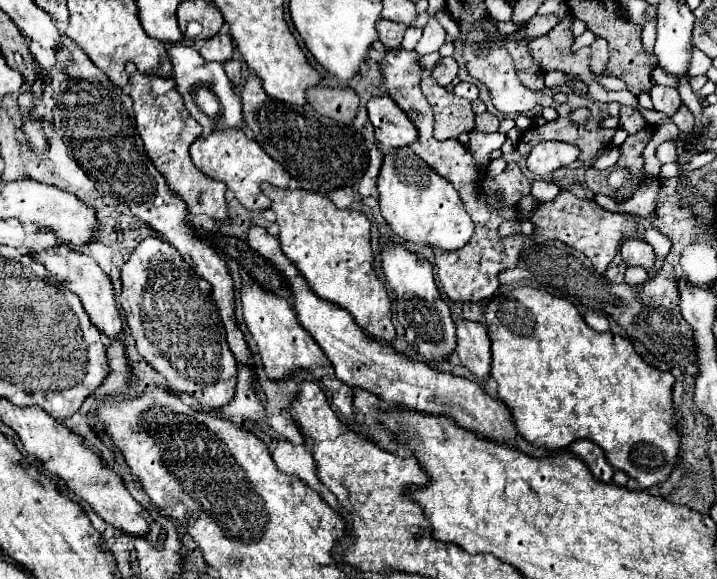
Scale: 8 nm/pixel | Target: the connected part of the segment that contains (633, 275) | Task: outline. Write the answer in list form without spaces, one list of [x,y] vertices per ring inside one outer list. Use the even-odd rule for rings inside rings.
[[[630,266],[630,268],[626,268],[626,282],[628,284],[632,284],[632,286],[640,286],[644,280],[648,278],[648,274],[646,274],[646,270],[642,268],[642,266]]]

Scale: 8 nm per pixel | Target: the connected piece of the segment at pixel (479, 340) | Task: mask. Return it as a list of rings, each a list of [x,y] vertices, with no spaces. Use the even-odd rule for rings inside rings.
[[[472,320],[456,322],[456,354],[462,360],[462,366],[468,368],[480,380],[488,380],[490,376],[490,338],[486,326]]]

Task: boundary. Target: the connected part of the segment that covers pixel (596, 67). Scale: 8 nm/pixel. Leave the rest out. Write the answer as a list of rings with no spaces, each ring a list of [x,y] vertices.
[[[596,38],[594,44],[590,46],[590,52],[592,52],[590,70],[600,76],[604,72],[604,64],[608,62],[608,44],[606,44],[606,40],[604,38]]]

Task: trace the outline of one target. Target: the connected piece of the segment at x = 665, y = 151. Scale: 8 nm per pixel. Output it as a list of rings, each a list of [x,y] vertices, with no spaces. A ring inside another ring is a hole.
[[[662,142],[658,148],[656,148],[656,156],[662,164],[666,162],[676,162],[676,144],[674,142]]]

